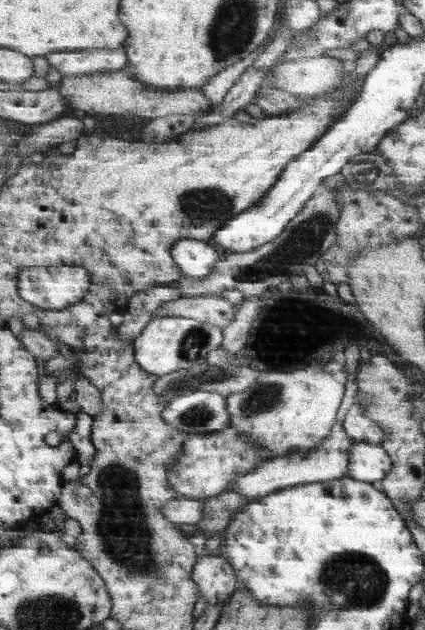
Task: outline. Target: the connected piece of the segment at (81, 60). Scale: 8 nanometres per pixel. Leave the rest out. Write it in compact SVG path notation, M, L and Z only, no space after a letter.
M90 49L80 51L60 51L45 56L48 59L48 67L53 68L61 77L84 77L99 72L118 72L125 70L128 56L125 49Z

